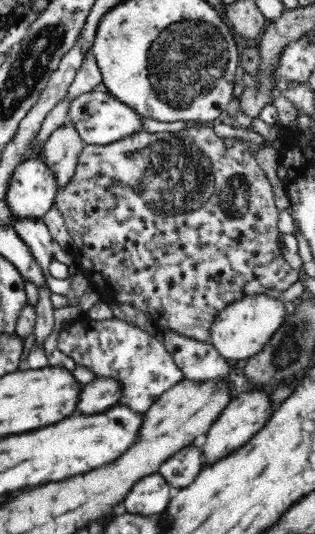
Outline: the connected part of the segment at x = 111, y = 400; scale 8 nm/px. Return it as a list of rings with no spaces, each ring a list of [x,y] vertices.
[[[96,377],[82,386],[79,401],[76,403],[76,413],[95,415],[103,413],[118,403],[122,397],[122,387],[118,381],[110,377]]]

